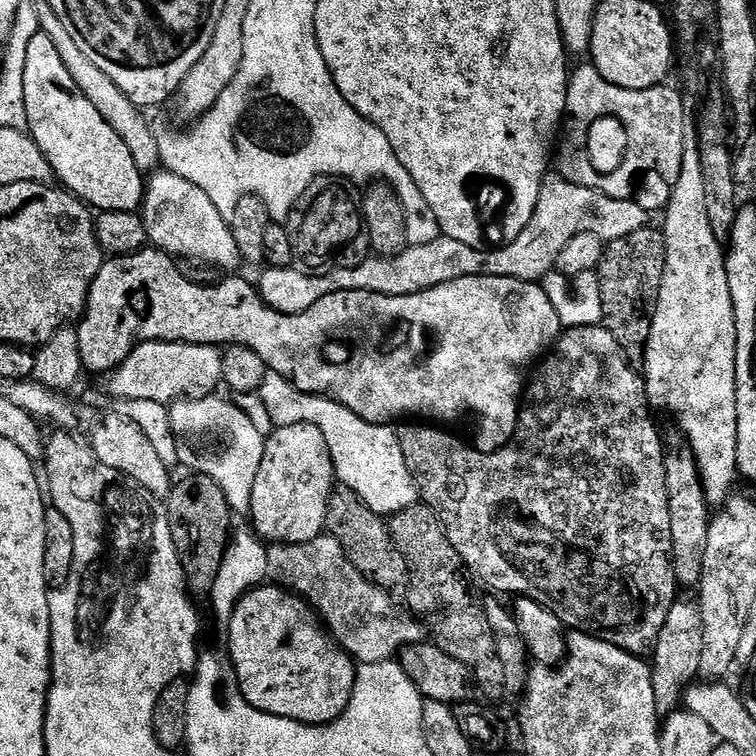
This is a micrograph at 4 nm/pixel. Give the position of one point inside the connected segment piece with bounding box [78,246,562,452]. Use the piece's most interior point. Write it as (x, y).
(461, 351)

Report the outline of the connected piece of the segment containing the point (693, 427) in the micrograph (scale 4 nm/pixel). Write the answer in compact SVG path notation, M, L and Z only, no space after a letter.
M692 130L685 131L684 134L684 150L682 154L682 174L678 178L678 182L672 185L672 197L668 203L668 207L662 213L662 231L664 241L666 242L666 266L664 267L664 277L662 278L662 286L658 294L658 302L656 303L656 313L652 319L650 326L650 338L648 344L644 348L642 357L642 379L644 381L644 390L648 394L648 403L653 409L665 408L670 415L676 416L676 424L680 427L683 439L691 448L696 465L700 471L700 477L704 483L704 495L708 498L709 505L723 506L728 503L733 495L736 480L738 481L738 433L737 433L737 407L735 405L735 322L734 322L734 305L730 298L730 283L727 282L726 262L725 262L725 245L714 234L713 227L710 226L710 217L706 214L705 203L705 179L702 178L702 166L700 165L700 157L702 155L699 146L699 138L697 133Z

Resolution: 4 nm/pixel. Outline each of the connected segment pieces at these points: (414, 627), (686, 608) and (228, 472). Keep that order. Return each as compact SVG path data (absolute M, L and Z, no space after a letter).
M330 534L304 543L271 543L267 557L268 580L307 600L329 635L359 665L393 659L408 646L425 639L426 630L419 619L407 609L398 609L385 589L366 579Z
M677 598L666 614L662 634L650 656L654 702L661 713L667 714L681 707L684 691L700 676L702 666L702 614L695 599Z
M220 394L204 396L201 400L177 400L167 412L173 434L184 440L200 440L211 428L228 432L224 436L228 445L221 452L199 452L196 448L184 448L180 452L180 460L188 470L214 478L214 482L222 486L222 494L226 494L226 502L232 507L233 513L237 517L247 517L252 510L254 478L258 478L258 466L262 466L265 433L260 433L259 426L234 401L223 400Z

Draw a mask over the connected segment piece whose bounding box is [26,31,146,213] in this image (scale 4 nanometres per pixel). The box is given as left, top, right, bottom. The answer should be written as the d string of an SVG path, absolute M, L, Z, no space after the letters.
M45 32L34 34L26 50L26 118L32 141L46 154L52 175L67 191L101 212L134 212L144 203L146 176L134 166L118 130L98 114L94 102L78 90L54 42Z

